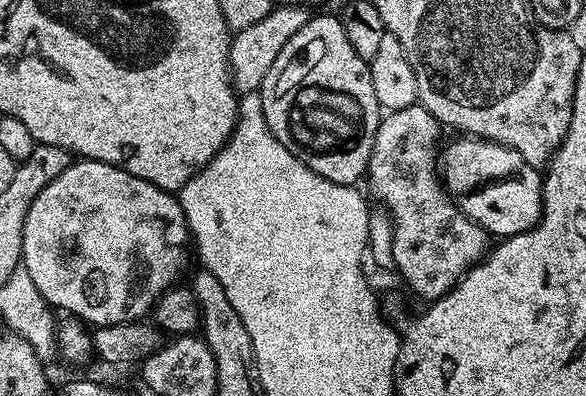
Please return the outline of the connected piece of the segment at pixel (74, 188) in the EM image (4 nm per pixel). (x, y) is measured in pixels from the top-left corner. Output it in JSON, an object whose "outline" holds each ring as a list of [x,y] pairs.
{"outline":[[[76,160],[60,176],[46,184],[29,206],[22,232],[22,269],[28,273],[30,280],[34,280],[38,292],[42,292],[42,296],[47,300],[49,306],[53,308],[61,306],[65,310],[63,312],[65,315],[75,316],[93,327],[113,326],[119,322],[135,322],[143,319],[152,307],[181,281],[180,273],[183,272],[184,265],[188,262],[187,246],[189,250],[188,221],[180,207],[179,197],[175,193],[158,188],[117,166],[111,166],[105,162]]]}

